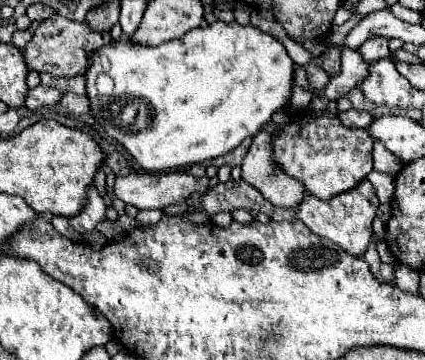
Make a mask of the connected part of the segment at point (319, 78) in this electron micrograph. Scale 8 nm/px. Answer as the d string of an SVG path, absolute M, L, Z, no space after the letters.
M307 64L305 70L307 70L309 84L311 84L315 90L319 90L319 86L325 86L325 82L329 82L329 76L327 76L327 72L325 72L321 66L317 66L317 64Z

